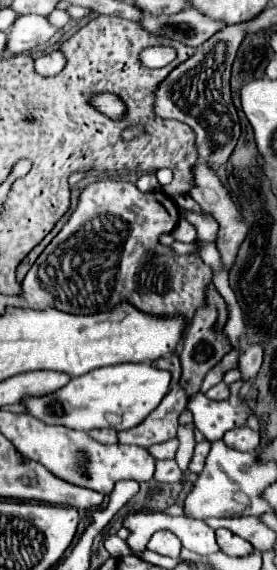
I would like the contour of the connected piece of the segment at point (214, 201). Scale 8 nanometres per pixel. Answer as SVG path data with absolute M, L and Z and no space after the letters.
M196 164L194 167L194 187L190 195L200 205L201 208L211 214L219 223L219 230L216 239L216 246L221 255L221 262L225 270L231 270L231 266L237 260L237 248L243 244L245 236L249 234L249 224L245 224L245 218L241 218L239 206L231 200L231 192L229 188L225 188L225 184L219 180L217 172L207 166L207 164Z

